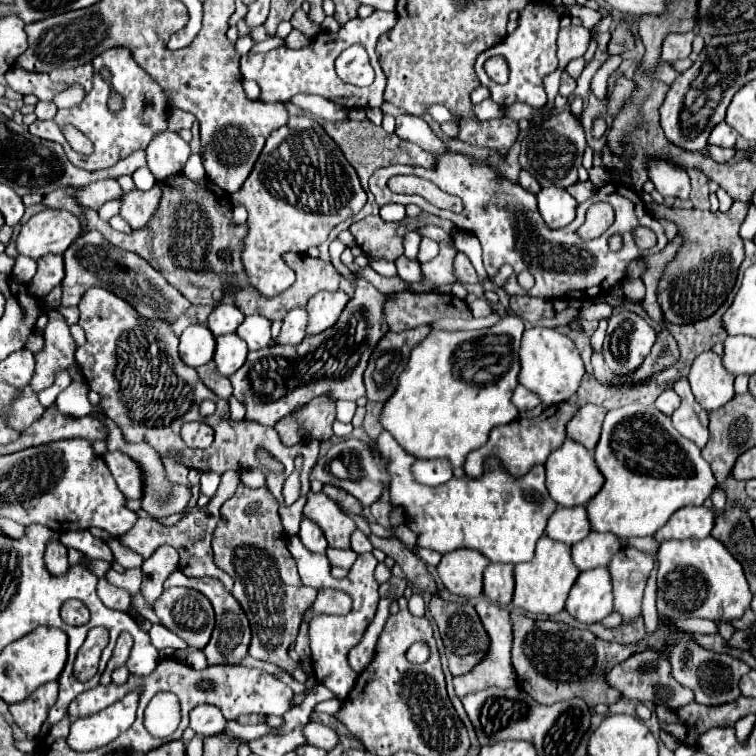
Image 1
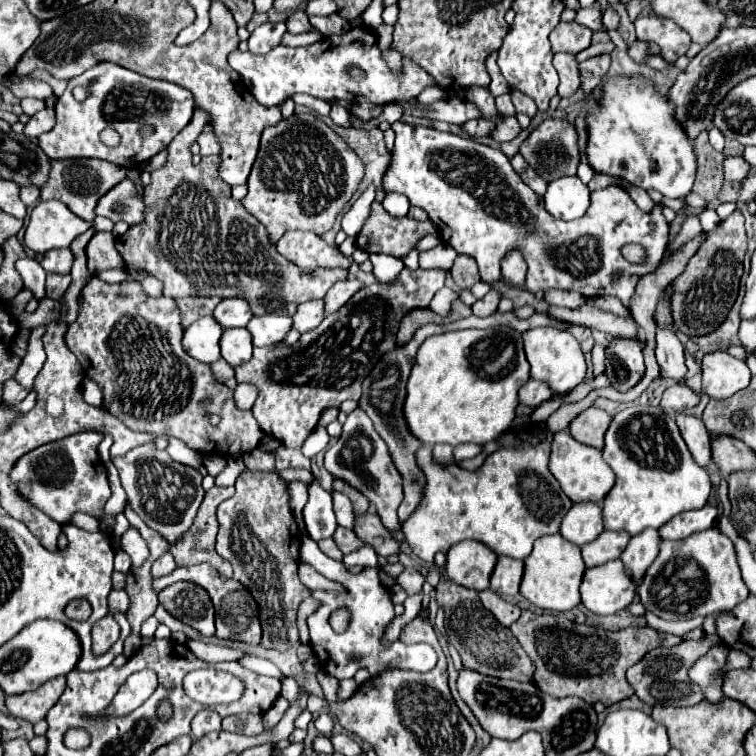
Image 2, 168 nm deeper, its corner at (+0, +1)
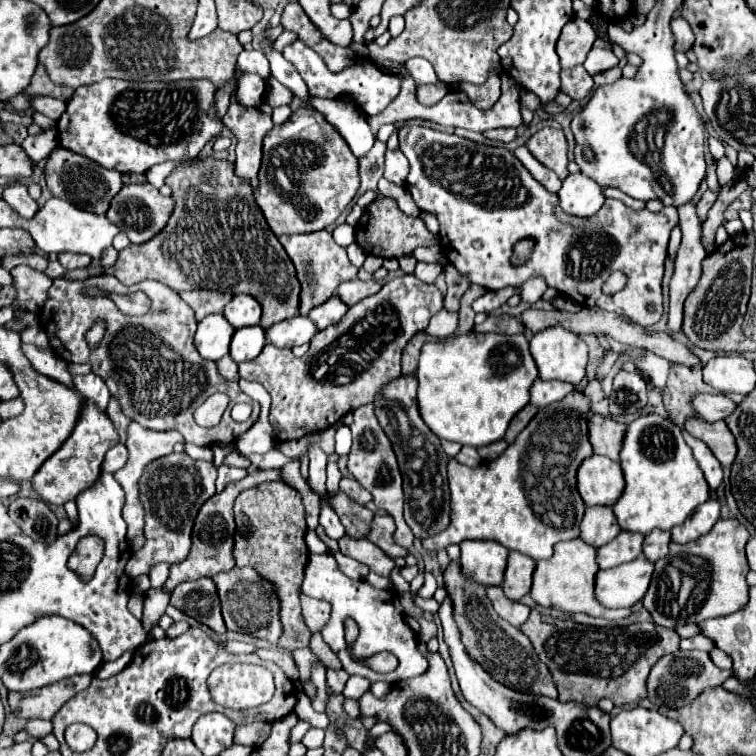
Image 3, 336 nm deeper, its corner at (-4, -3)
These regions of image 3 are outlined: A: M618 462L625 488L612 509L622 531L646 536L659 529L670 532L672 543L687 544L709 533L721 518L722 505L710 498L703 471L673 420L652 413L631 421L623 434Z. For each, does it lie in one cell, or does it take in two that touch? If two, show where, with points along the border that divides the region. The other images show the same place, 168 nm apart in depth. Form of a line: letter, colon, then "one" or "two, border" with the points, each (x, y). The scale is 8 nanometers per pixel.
A: two, border (710, 498), (701, 503), (681, 524), (678, 524), (669, 531)

